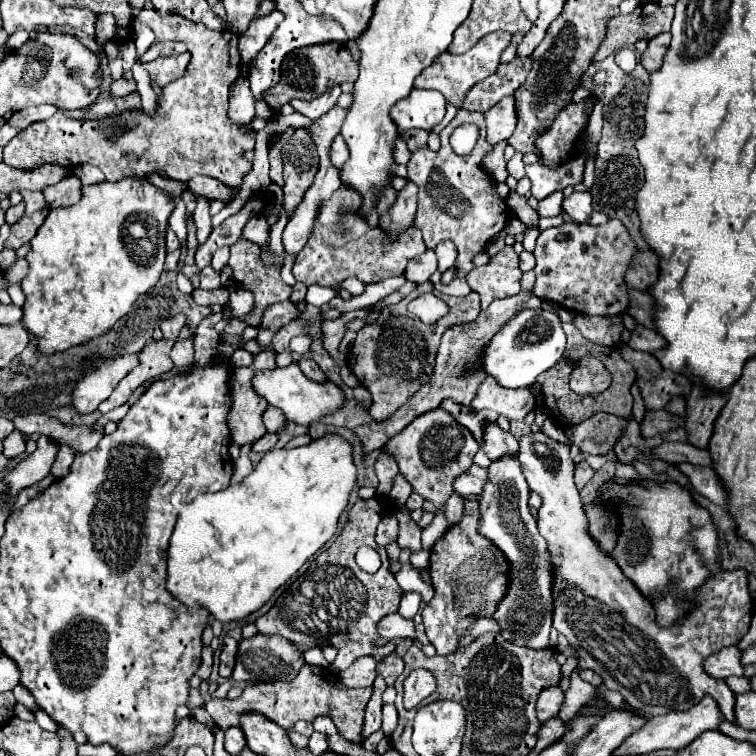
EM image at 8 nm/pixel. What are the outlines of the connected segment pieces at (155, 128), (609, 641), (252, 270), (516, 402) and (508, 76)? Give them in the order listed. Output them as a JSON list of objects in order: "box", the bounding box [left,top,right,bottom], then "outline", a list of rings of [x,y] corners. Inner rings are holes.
[{"box":[3,10,255,192],"outline":[[[141,10],[141,20],[155,32],[156,42],[181,40],[187,44],[191,52],[191,62],[181,80],[169,84],[163,90],[163,98],[159,100],[155,116],[147,116],[143,112],[125,112],[105,120],[71,120],[57,112],[49,120],[33,122],[25,130],[21,130],[3,150],[3,162],[13,168],[35,168],[41,164],[61,164],[61,166],[77,166],[77,164],[93,164],[97,166],[109,182],[117,182],[121,178],[143,178],[149,172],[157,172],[159,168],[167,172],[169,178],[187,182],[197,174],[213,176],[225,184],[229,184],[235,192],[241,188],[243,176],[251,170],[251,162],[243,158],[243,152],[255,150],[255,132],[247,130],[245,124],[237,124],[229,118],[229,92],[233,82],[239,78],[239,34],[231,30],[209,30],[203,24],[195,24],[185,20],[179,14],[161,16],[157,10]]]},{"box":[519,432,753,722],"outline":[[[541,432],[539,434],[527,434],[521,438],[519,442],[519,460],[521,460],[521,466],[523,466],[523,474],[527,478],[527,484],[533,492],[537,492],[543,500],[541,508],[539,508],[539,518],[537,518],[537,524],[539,524],[539,532],[541,536],[547,540],[547,548],[549,548],[549,560],[553,564],[553,628],[557,628],[561,634],[565,634],[565,638],[569,640],[569,644],[579,652],[579,666],[577,668],[589,668],[589,670],[595,670],[597,674],[603,676],[603,684],[609,688],[609,690],[617,690],[623,694],[623,698],[627,700],[627,704],[633,708],[633,710],[639,710],[639,712],[645,712],[647,716],[661,716],[669,710],[679,710],[679,706],[683,704],[683,708],[687,708],[691,704],[691,700],[701,700],[701,696],[705,694],[711,694],[717,702],[719,702],[719,708],[721,708],[721,714],[725,716],[725,720],[733,722],[733,700],[735,700],[735,694],[729,690],[729,686],[725,684],[725,680],[717,680],[713,676],[709,676],[703,668],[703,662],[707,656],[711,656],[713,652],[729,646],[729,644],[737,644],[745,632],[749,630],[749,624],[751,624],[751,618],[753,618],[753,600],[751,600],[751,594],[749,594],[749,572],[745,568],[737,568],[737,570],[721,570],[717,574],[713,574],[705,586],[699,590],[697,594],[697,606],[689,612],[689,616],[685,616],[679,624],[675,624],[673,628],[659,628],[655,624],[655,612],[653,612],[653,606],[649,606],[649,600],[645,600],[641,596],[641,592],[637,592],[637,588],[631,584],[631,580],[621,572],[621,568],[617,568],[617,564],[611,560],[609,554],[605,554],[601,550],[601,546],[597,544],[597,540],[589,534],[589,520],[585,516],[585,510],[583,510],[583,504],[581,504],[581,496],[579,496],[579,490],[575,488],[575,482],[573,482],[573,460],[569,456],[569,446],[567,444],[559,444],[555,440],[551,440],[549,436],[543,436]]]},{"box":[229,238,293,326],"outline":[[[241,238],[241,242],[231,246],[231,258],[229,258],[229,266],[233,270],[235,280],[255,294],[253,312],[241,316],[241,320],[247,320],[251,326],[259,324],[261,314],[267,306],[289,300],[293,292],[293,288],[281,280],[277,268],[263,266],[259,252],[261,248],[257,244]]]},{"box":[471,376,535,420],"outline":[[[487,376],[479,386],[471,408],[489,408],[509,420],[523,420],[529,412],[535,410],[535,396],[531,388],[505,388],[499,386],[497,380],[493,380],[493,376]]]},{"box":[461,56,533,112],"outline":[[[531,56],[513,58],[511,62],[501,64],[501,68],[493,76],[485,78],[485,80],[481,80],[481,84],[475,84],[473,88],[469,88],[461,108],[469,110],[469,112],[487,112],[501,98],[513,94],[527,80],[531,68],[533,68]]]}]

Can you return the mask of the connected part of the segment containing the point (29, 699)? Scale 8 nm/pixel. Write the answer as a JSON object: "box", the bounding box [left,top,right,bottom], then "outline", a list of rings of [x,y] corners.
{"box":[13,686,39,712],"outline":[[[17,686],[15,690],[13,690],[13,694],[15,694],[15,698],[17,698],[17,702],[19,704],[23,704],[29,712],[35,712],[39,706],[37,706],[37,702],[35,702],[35,698],[33,698],[33,694],[25,688],[25,686]]]}

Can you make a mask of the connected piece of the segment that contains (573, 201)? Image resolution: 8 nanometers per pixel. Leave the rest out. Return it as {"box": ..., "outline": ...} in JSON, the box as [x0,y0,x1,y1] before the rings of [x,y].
{"box":[563,192,593,222],"outline":[[[573,192],[563,200],[563,208],[575,222],[589,222],[593,214],[593,196],[589,192]]]}

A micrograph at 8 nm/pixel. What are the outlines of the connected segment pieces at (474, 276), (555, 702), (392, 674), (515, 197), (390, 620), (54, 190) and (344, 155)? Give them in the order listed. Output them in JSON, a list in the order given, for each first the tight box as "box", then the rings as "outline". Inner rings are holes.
[{"box":[467,246,521,310],"outline":[[[505,246],[491,262],[473,268],[467,276],[467,284],[481,296],[481,308],[485,310],[497,298],[509,298],[521,292],[521,268],[519,254],[513,246]]]},{"box":[535,686,563,722],"outline":[[[559,686],[541,690],[541,694],[539,694],[539,698],[537,698],[537,706],[535,706],[537,718],[539,718],[541,722],[545,722],[545,720],[557,716],[561,702],[563,702],[563,692],[561,692]]]},{"box":[377,654,405,684],"outline":[[[391,654],[391,656],[387,656],[379,666],[377,666],[377,670],[379,670],[379,674],[385,678],[385,682],[387,684],[395,684],[395,680],[403,674],[403,670],[405,670],[405,662],[403,662],[403,658],[399,658],[397,654]]]},{"box":[507,194,539,228],"outline":[[[509,194],[507,204],[509,204],[511,210],[513,210],[513,202],[517,202],[517,204],[515,204],[515,210],[517,210],[519,220],[521,220],[527,228],[537,228],[537,226],[539,226],[539,214],[527,204],[527,200],[525,200],[523,196],[519,196],[519,194]]]},{"box":[379,614,415,638],"outline":[[[387,614],[379,622],[379,632],[383,638],[407,638],[407,636],[413,638],[415,628],[413,628],[413,620],[407,620],[401,614]]]},{"box":[43,176,81,208],"outline":[[[65,176],[61,182],[47,186],[43,196],[51,208],[73,206],[81,198],[81,182],[77,176]]]},{"box":[329,134,349,168],"outline":[[[341,134],[335,136],[335,140],[333,140],[333,144],[331,144],[329,158],[331,158],[331,164],[333,164],[335,168],[341,168],[341,164],[349,158],[349,152],[347,152],[347,148],[345,148],[345,140],[343,140]]]}]

